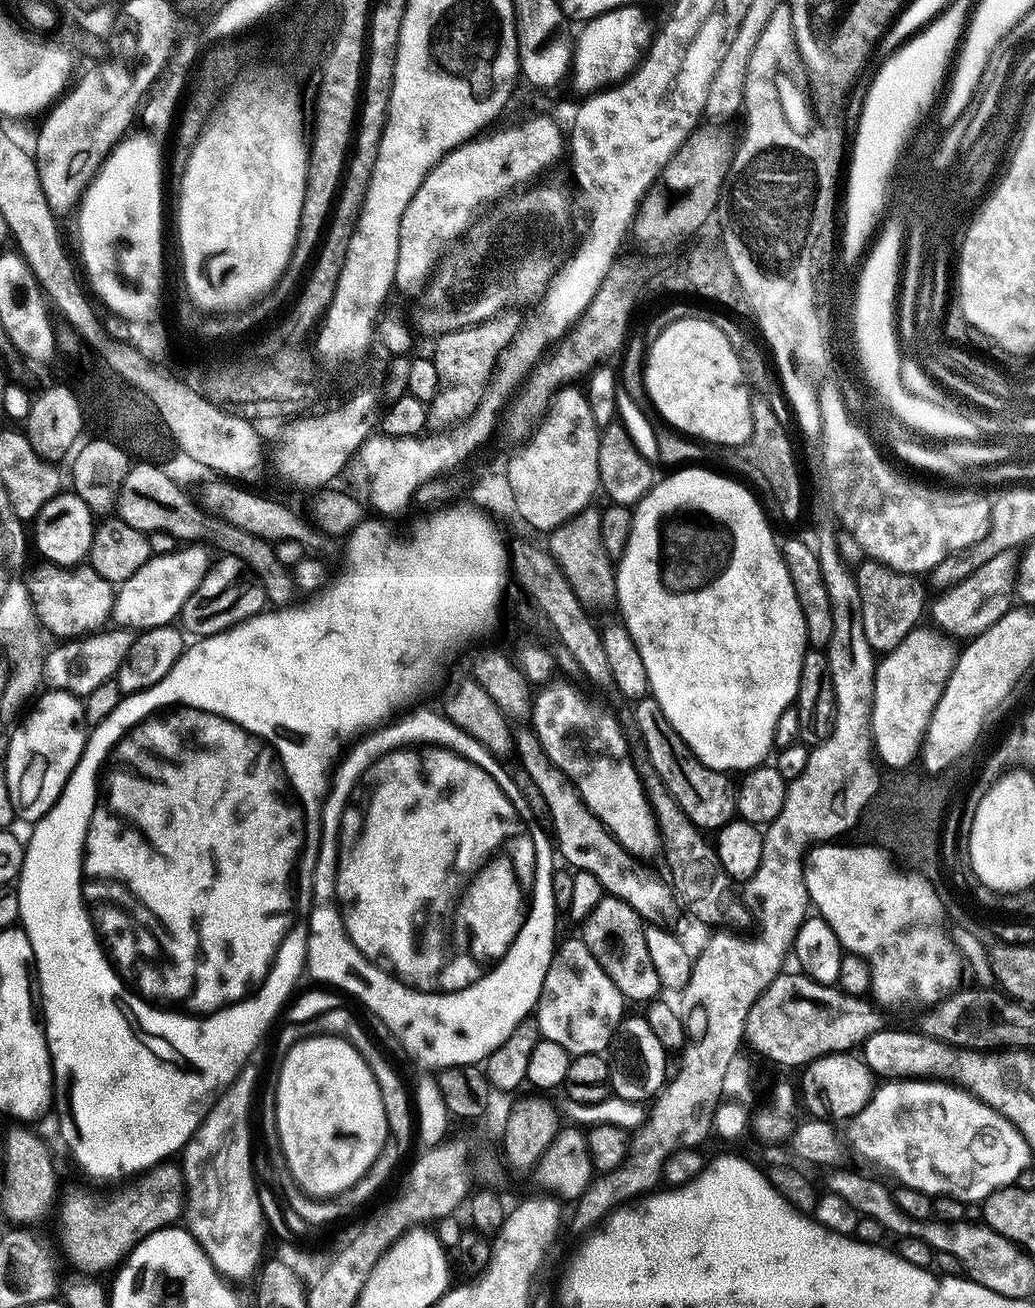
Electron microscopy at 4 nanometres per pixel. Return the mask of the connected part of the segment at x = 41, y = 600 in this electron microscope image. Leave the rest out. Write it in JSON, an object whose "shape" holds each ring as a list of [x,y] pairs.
{"shape":[[[47,562],[41,565],[33,572],[31,569],[26,583],[32,611],[36,614],[39,627],[47,635],[49,632],[52,636],[66,636],[62,638],[85,637],[100,632],[113,619],[112,604],[116,593],[114,586],[102,578],[102,574],[98,574],[91,566],[59,568]]]}

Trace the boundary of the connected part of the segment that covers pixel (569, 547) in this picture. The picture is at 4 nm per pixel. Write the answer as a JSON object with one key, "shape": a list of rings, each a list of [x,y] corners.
{"shape":[[[596,506],[583,508],[578,514],[574,514],[565,524],[552,529],[546,536],[548,553],[555,558],[562,574],[566,574],[566,582],[578,594],[580,601],[589,609],[595,610],[599,604],[612,604],[616,599],[616,570],[613,557],[606,554],[606,546],[602,546],[602,518],[601,509]]]}

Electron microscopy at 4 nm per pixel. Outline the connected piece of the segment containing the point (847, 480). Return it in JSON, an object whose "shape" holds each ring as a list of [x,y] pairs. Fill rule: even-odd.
{"shape":[[[829,392],[825,394],[824,396],[824,405],[826,405],[826,410],[824,411],[824,424],[829,426],[827,430],[824,431],[824,437],[826,438],[826,445],[827,445],[827,462],[828,462],[828,479],[832,481],[832,490],[833,490],[833,495],[835,496],[836,499],[836,508],[839,509],[839,527],[843,529],[845,532],[850,532],[854,534],[854,538],[858,538],[858,543],[862,546],[862,550],[864,551],[865,557],[869,560],[877,560],[878,562],[882,562],[886,566],[890,566],[894,570],[898,570],[899,572],[911,572],[913,574],[928,574],[931,573],[932,568],[934,566],[938,566],[938,562],[942,562],[942,558],[946,558],[950,554],[954,554],[958,550],[962,550],[966,546],[970,546],[974,542],[978,542],[985,534],[988,532],[988,527],[990,526],[990,518],[992,517],[992,500],[989,499],[989,497],[984,497],[982,493],[980,492],[951,492],[950,489],[948,488],[932,488],[928,489],[926,485],[924,484],[919,484],[918,481],[916,480],[907,480],[906,477],[903,476],[902,473],[900,472],[895,472],[894,469],[891,468],[890,465],[887,464],[886,461],[883,460],[882,457],[880,457],[881,449],[878,447],[877,443],[871,439],[871,437],[868,436],[867,432],[858,432],[856,431],[856,428],[852,428],[851,425],[848,425],[848,418],[849,418],[849,413],[847,411],[844,411],[844,406],[843,404],[839,401],[836,400],[835,394],[830,394]]]}

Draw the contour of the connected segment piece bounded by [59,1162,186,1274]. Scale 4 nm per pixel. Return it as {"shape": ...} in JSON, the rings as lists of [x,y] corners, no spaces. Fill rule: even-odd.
{"shape":[[[165,1162],[156,1165],[155,1168],[148,1169],[138,1184],[134,1185],[129,1192],[124,1192],[116,1197],[110,1204],[99,1204],[96,1200],[91,1200],[88,1196],[72,1196],[60,1208],[60,1234],[64,1238],[64,1246],[68,1250],[68,1256],[74,1263],[90,1271],[90,1274],[100,1274],[107,1268],[115,1269],[124,1263],[129,1252],[136,1245],[163,1228],[171,1228],[177,1223],[176,1220],[185,1215],[186,1212],[186,1181],[184,1170],[179,1163]]]}

